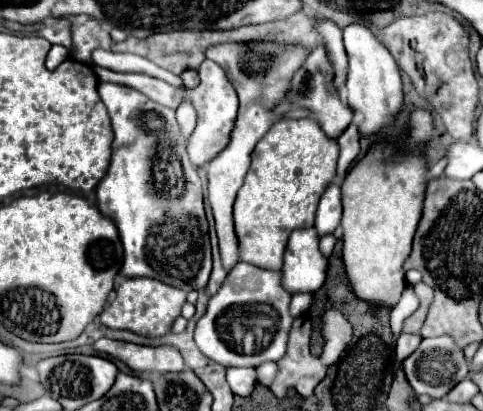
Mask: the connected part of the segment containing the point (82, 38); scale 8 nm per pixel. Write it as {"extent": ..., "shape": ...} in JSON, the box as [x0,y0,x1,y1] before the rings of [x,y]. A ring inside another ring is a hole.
{"extent":[72,17,110,63],"shape":[[[90,17],[72,19],[72,39],[74,39],[74,59],[82,63],[92,63],[92,51],[98,47],[110,49],[110,37],[100,29],[100,23]]]}

